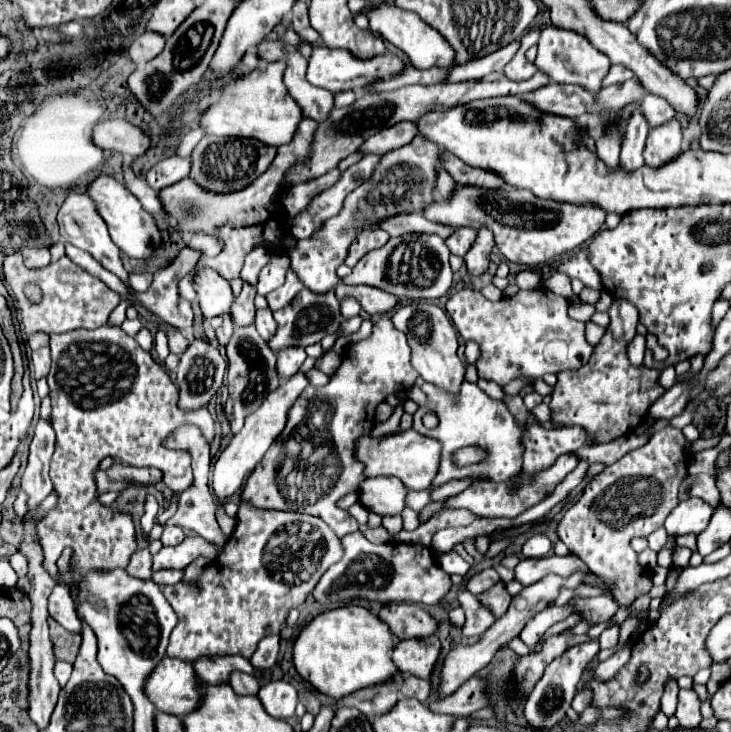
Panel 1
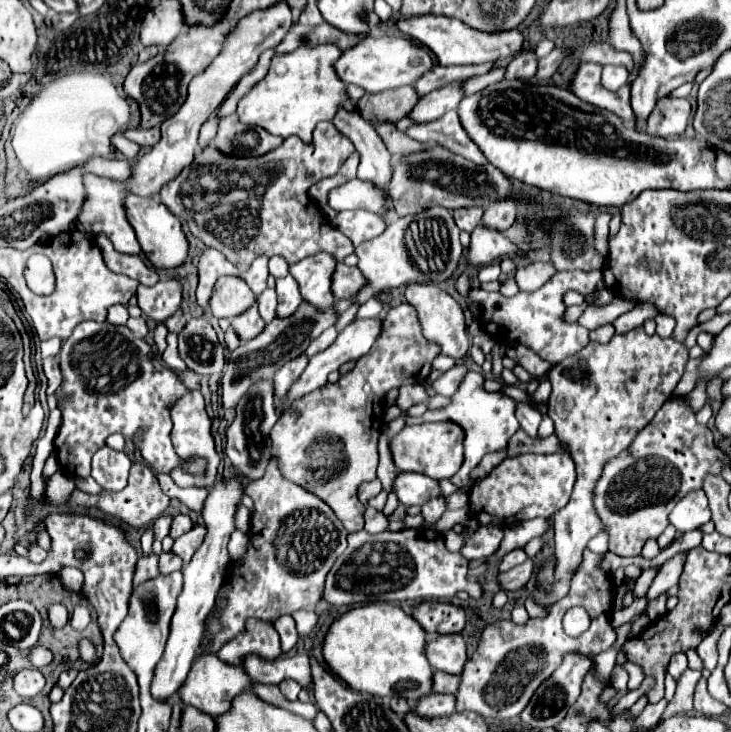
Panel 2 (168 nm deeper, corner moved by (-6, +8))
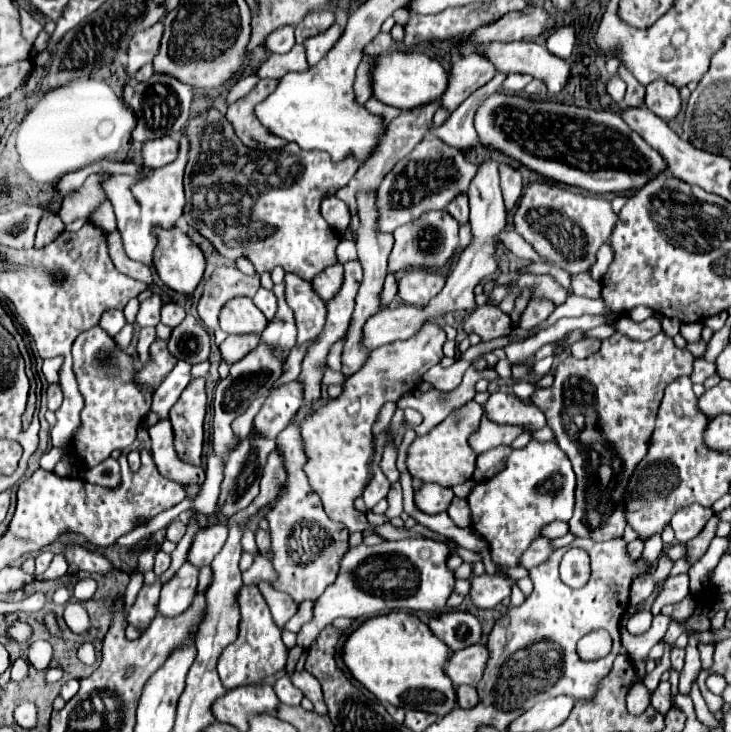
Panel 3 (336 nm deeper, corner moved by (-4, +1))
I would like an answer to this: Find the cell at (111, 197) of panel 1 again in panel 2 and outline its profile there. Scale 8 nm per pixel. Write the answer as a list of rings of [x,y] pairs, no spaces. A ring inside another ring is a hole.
[[[129,193],[125,197],[125,215],[129,217],[129,223],[133,225],[133,231],[137,233],[137,241],[145,253],[145,257],[155,267],[177,267],[187,257],[187,239],[181,229],[181,221],[159,201],[159,199],[145,199]]]

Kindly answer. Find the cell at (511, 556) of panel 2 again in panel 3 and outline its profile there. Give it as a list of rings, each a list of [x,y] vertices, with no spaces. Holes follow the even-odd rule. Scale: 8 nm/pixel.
[[[539,538],[535,540],[529,550],[521,556],[521,566],[525,566],[527,570],[543,564],[551,554],[555,552],[555,546],[551,544],[551,538]]]

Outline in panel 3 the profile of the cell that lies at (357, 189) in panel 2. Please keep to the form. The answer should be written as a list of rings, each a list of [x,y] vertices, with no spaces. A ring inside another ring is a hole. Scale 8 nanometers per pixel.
[[[335,196],[323,200],[321,216],[327,220],[327,224],[331,224],[331,228],[335,228],[339,232],[343,232],[343,228],[347,228],[349,218],[351,218],[347,204]]]

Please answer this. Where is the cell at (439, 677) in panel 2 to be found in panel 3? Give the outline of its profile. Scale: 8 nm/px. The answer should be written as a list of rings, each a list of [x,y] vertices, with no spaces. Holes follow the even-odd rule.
[[[457,686],[457,698],[459,698],[461,708],[473,708],[479,702],[477,688],[473,686]]]

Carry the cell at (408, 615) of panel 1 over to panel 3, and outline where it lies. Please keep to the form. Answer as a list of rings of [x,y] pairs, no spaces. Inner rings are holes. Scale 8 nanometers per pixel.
[[[443,612],[441,616],[433,616],[427,624],[431,632],[441,638],[453,652],[477,644],[483,636],[481,622],[469,612]]]

